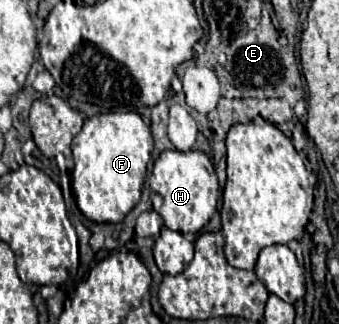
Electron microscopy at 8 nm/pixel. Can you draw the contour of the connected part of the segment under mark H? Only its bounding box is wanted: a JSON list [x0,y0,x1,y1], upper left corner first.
[149,150,219,234]

